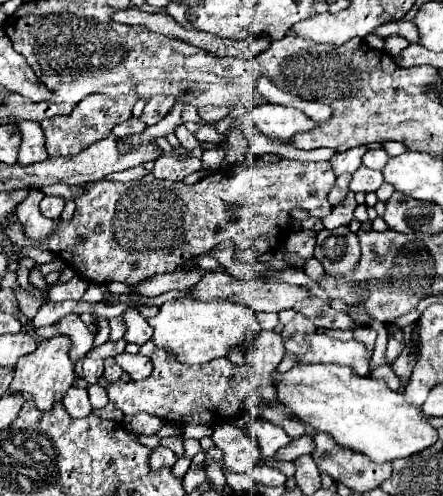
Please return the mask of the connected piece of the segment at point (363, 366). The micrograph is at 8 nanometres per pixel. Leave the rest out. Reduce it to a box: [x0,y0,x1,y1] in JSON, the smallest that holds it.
[296,334,372,376]

